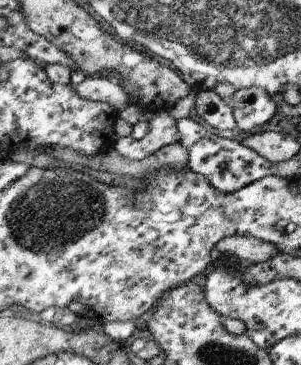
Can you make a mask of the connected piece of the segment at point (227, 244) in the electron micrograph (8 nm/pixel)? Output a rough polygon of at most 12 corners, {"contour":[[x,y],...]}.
{"contour":[[230,236],[214,245],[229,254],[262,263],[279,249],[254,236]]}

